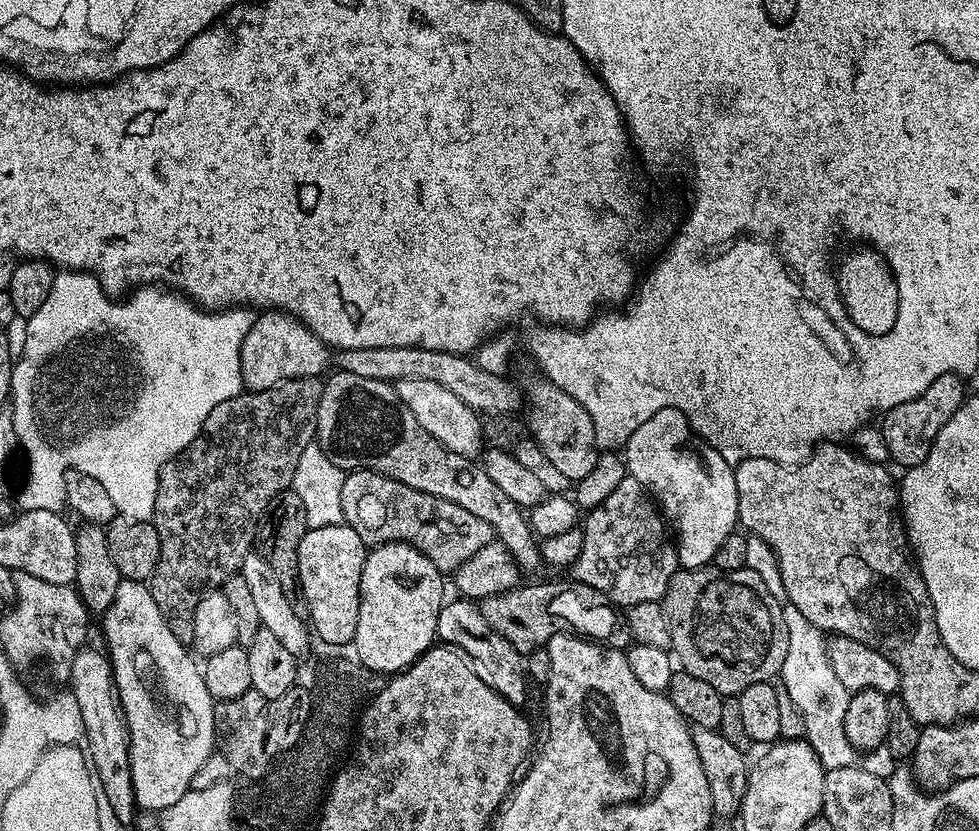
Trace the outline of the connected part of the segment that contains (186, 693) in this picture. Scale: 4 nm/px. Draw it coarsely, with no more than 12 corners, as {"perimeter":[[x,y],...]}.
{"perimeter":[[143,580],[102,613],[136,808],[214,752],[213,701]]}

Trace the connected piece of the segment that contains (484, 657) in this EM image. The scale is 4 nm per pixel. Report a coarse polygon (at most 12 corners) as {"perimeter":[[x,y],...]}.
{"perimeter":[[449,599],[437,637],[459,648],[478,678],[523,705],[525,657],[479,603]]}

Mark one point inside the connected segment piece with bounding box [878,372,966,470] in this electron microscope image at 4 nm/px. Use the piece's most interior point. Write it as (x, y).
(909, 430)

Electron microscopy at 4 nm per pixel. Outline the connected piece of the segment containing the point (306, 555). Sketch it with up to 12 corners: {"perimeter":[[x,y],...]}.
{"perimeter":[[349,524],[309,528],[298,576],[311,631],[356,639],[369,549]]}

